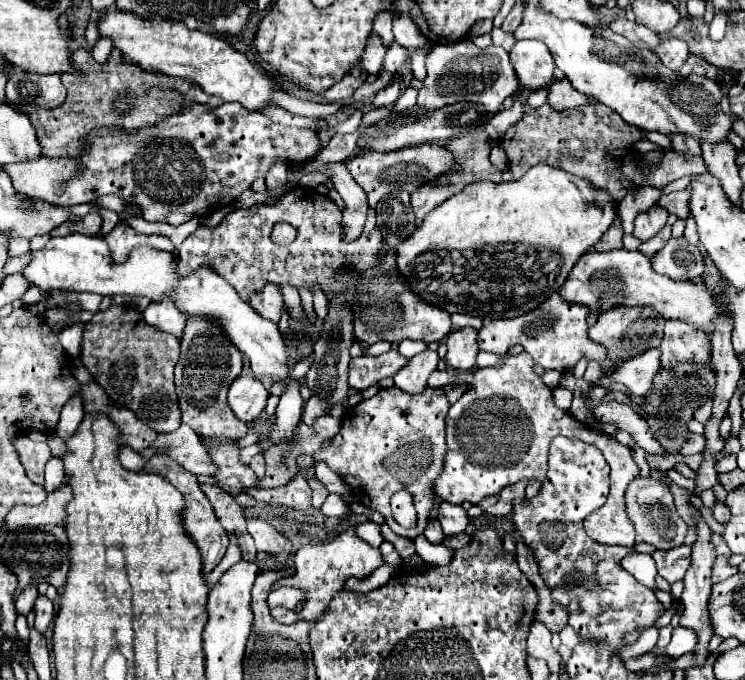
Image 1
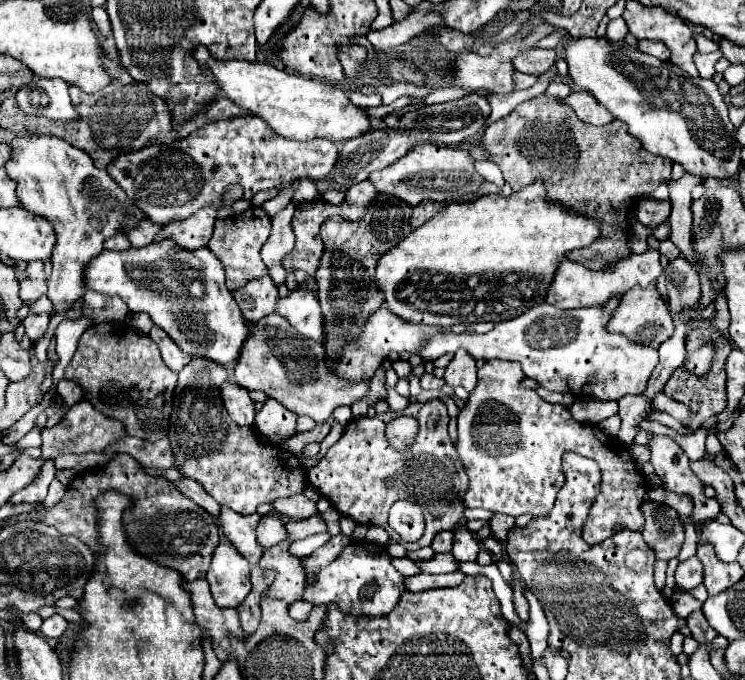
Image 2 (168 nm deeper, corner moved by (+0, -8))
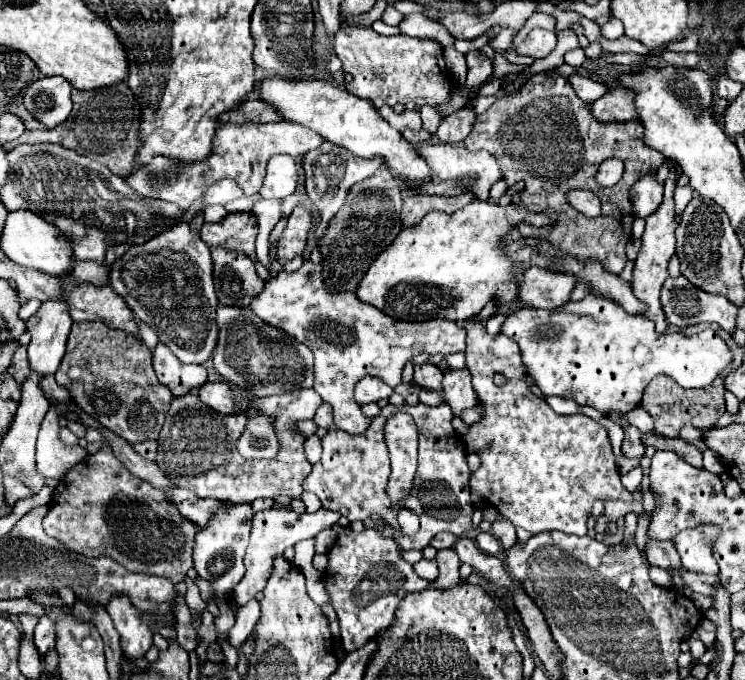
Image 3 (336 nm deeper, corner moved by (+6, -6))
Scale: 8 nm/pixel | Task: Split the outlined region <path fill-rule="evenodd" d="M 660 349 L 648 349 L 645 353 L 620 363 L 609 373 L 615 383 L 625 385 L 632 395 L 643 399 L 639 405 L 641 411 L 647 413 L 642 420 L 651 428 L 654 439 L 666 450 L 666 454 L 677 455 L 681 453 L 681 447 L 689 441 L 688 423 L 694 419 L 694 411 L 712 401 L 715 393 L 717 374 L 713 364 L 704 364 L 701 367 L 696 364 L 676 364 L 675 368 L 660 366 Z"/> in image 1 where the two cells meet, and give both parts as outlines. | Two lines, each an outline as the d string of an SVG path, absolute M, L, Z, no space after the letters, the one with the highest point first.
M648 349L645 353L620 363L609 373L615 383L625 385L632 395L648 396L654 392L654 378L660 367L660 349Z
M676 364L675 368L660 366L654 378L654 392L648 396L642 396L643 403L639 405L641 411L647 413L642 420L651 428L654 439L666 450L666 454L677 455L681 453L681 447L689 441L688 423L694 419L694 411L712 401L715 393L717 374L713 364L704 364L701 367L696 364Z

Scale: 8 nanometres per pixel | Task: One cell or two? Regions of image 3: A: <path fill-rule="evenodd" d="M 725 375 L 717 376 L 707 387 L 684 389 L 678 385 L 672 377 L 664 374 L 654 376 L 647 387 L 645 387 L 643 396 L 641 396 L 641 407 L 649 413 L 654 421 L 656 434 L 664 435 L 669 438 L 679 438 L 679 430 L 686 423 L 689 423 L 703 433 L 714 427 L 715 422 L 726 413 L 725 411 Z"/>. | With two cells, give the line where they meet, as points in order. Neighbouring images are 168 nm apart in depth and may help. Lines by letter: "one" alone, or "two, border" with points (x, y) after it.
A: one

